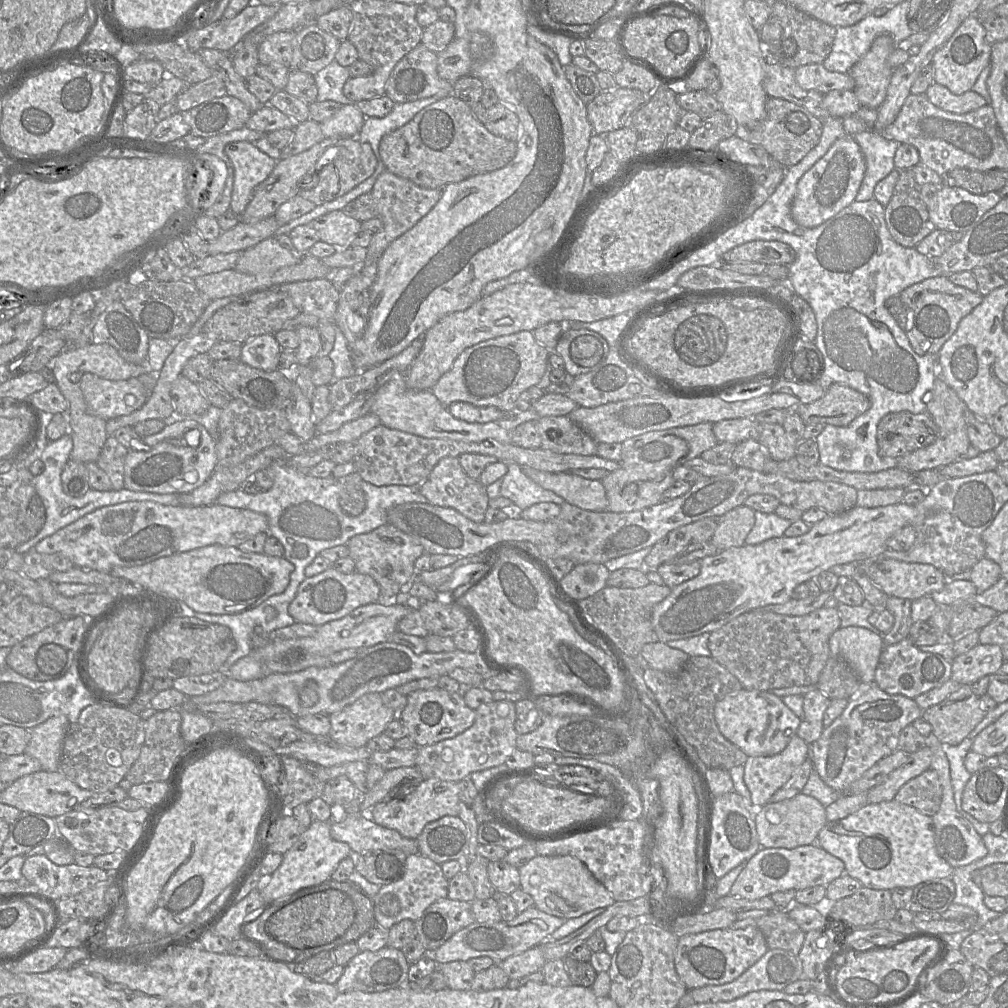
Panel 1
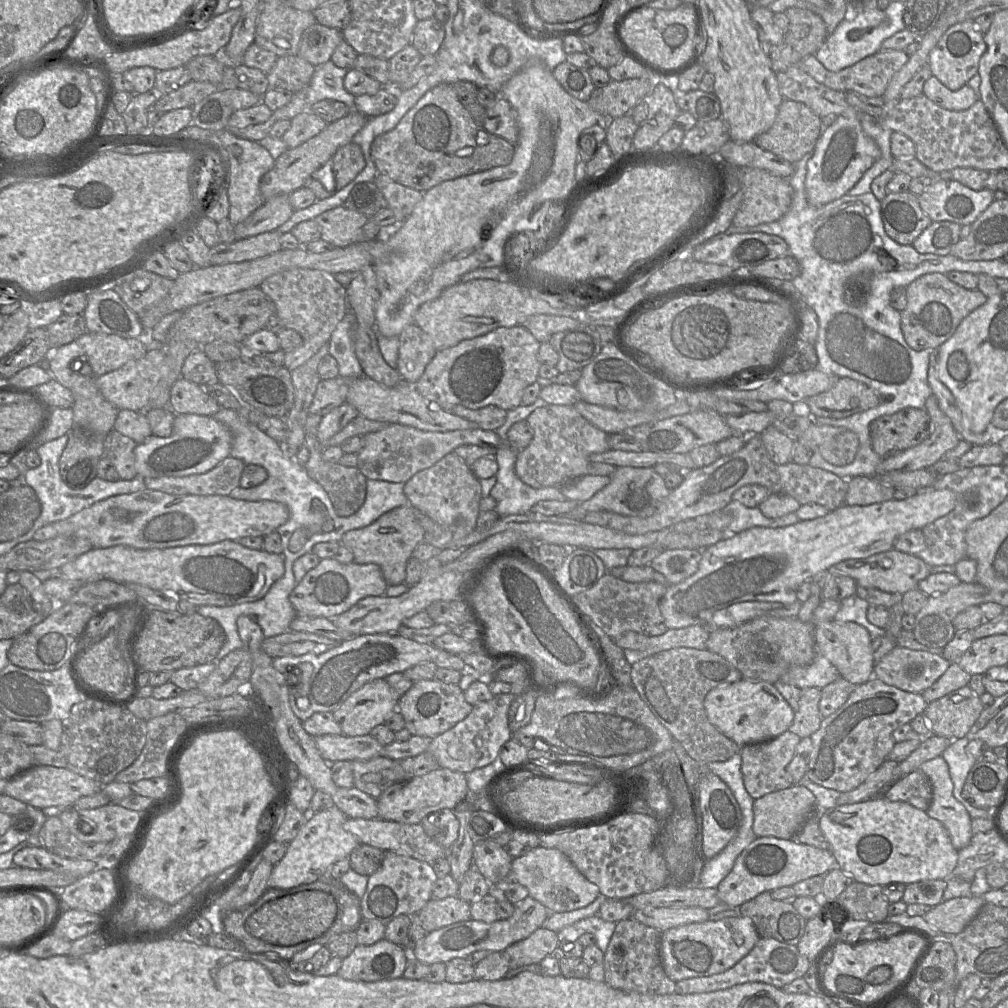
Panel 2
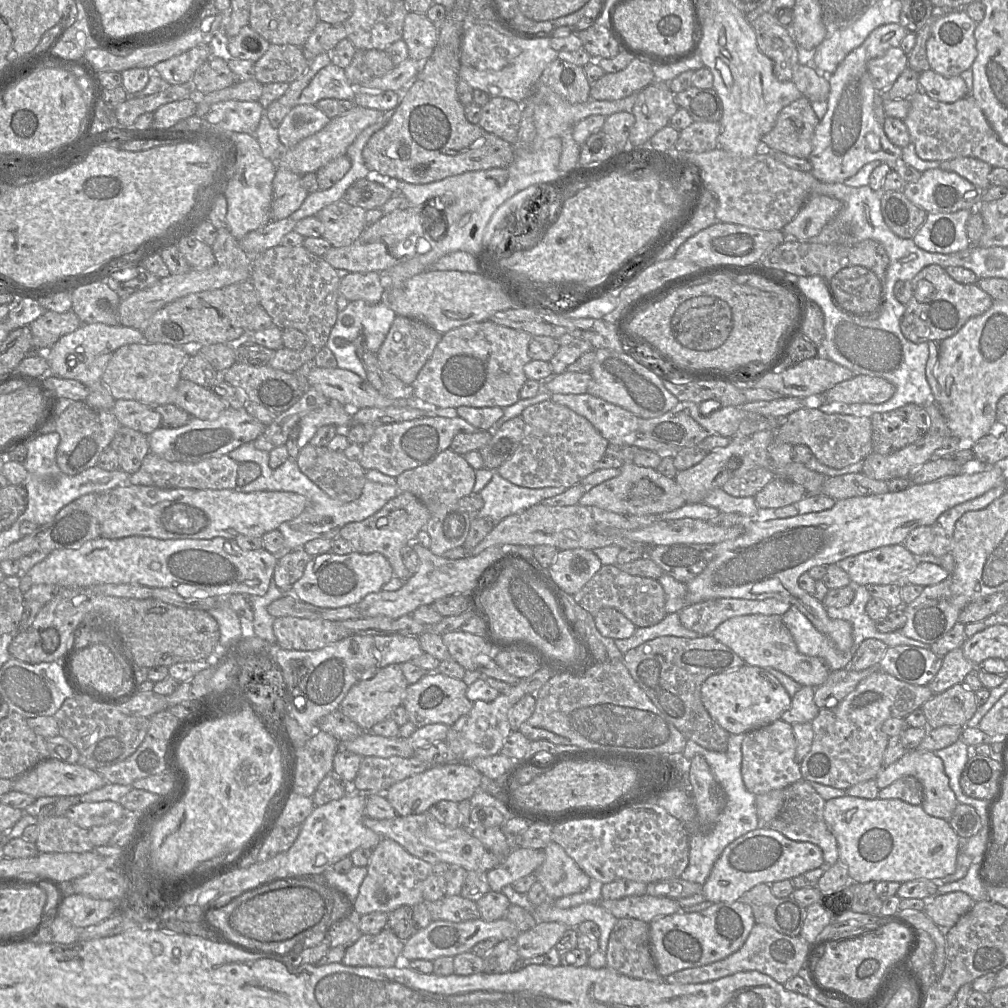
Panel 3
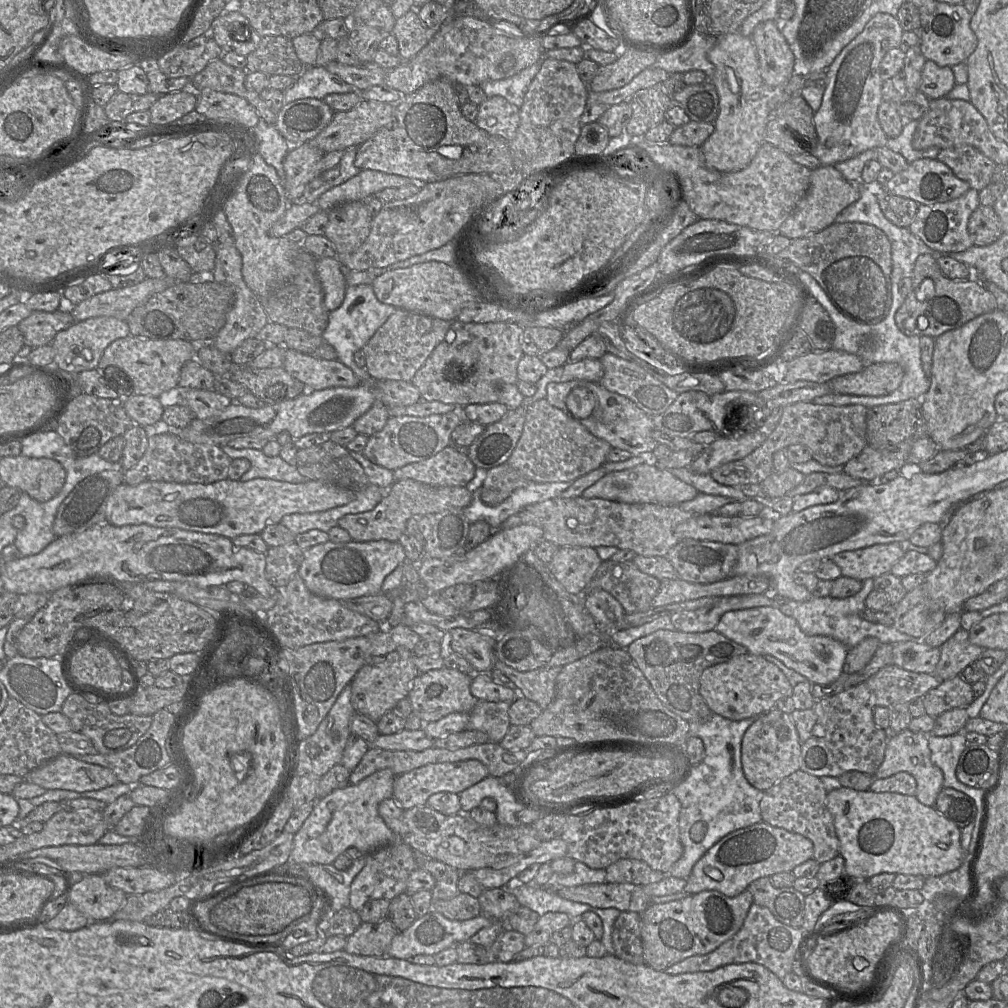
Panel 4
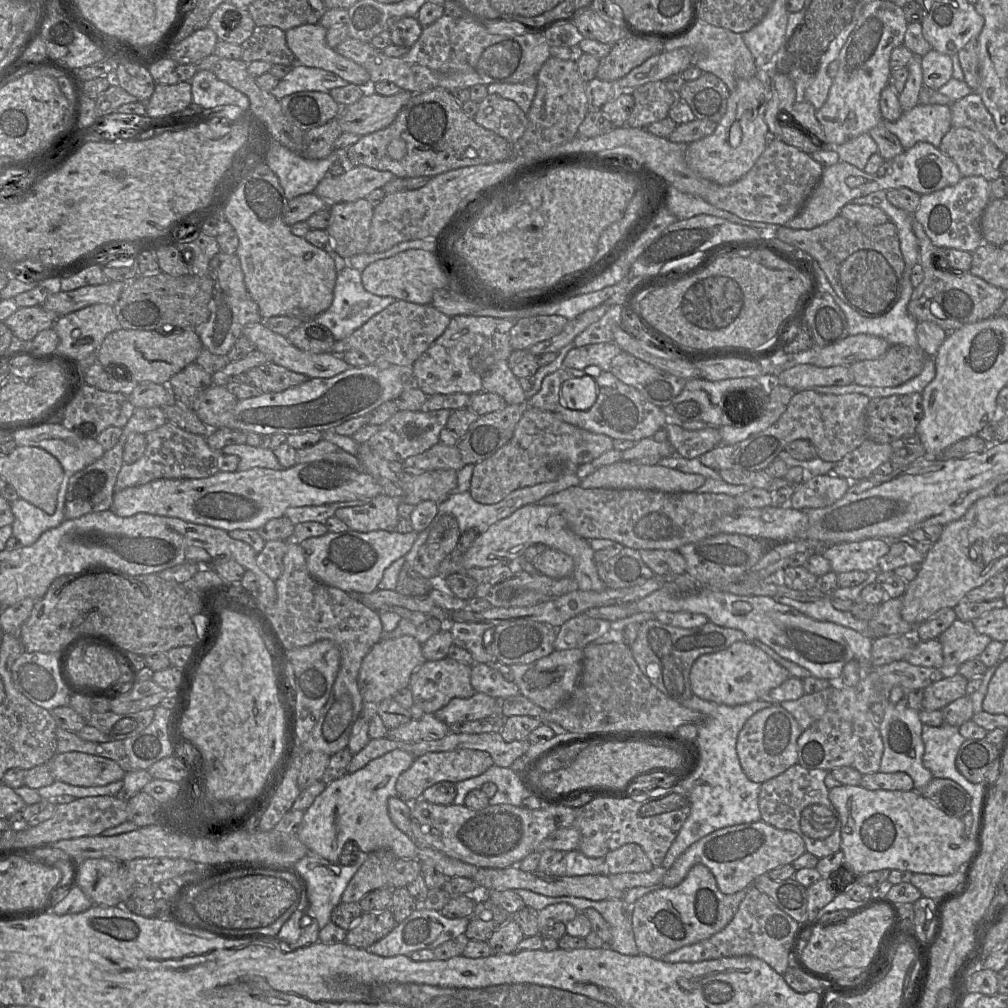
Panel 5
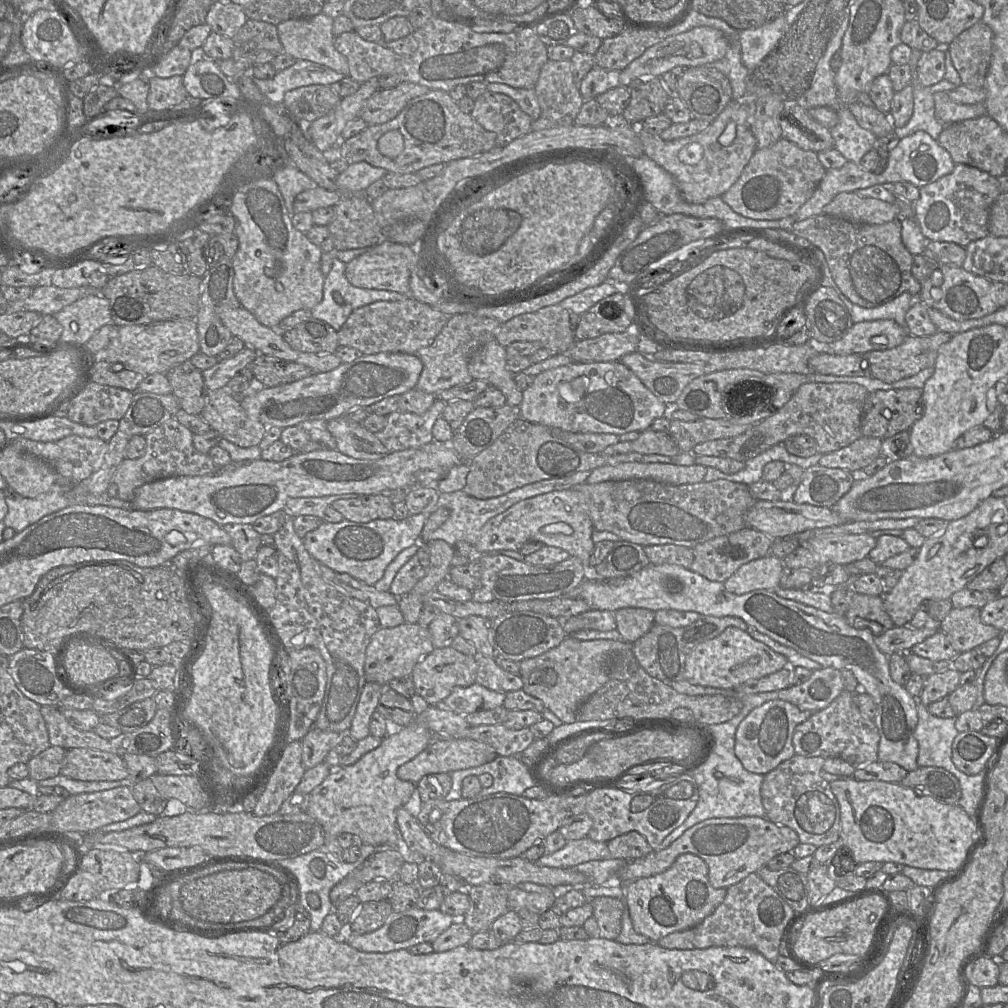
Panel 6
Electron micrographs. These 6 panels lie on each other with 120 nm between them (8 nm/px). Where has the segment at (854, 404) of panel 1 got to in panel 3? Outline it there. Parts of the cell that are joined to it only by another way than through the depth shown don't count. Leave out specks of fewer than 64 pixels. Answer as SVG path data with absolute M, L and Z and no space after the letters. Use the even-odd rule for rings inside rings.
M855 375L827 390L822 395L822 404L881 404L890 400L894 394L894 385L883 378Z

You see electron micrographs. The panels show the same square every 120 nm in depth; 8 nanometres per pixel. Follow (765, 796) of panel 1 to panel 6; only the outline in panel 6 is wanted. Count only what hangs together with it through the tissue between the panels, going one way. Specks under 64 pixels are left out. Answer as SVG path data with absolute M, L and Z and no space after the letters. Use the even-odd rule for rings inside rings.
M781 699L765 702L754 708L739 724L735 735L735 755L747 771L767 774L795 755L792 742L795 727L812 714L811 711L800 710L796 705Z

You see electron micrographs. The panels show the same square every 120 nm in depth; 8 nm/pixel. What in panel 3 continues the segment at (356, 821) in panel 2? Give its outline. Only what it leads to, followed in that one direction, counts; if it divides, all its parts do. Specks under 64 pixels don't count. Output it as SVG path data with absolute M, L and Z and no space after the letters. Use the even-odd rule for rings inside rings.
M428 811L409 816L396 815L392 819L383 820L364 817L363 823L382 838L396 841L410 854L432 865L438 862L446 862L450 865L460 866L467 871L489 871L498 866L504 859L487 850L470 831L462 826L457 828L445 826Z

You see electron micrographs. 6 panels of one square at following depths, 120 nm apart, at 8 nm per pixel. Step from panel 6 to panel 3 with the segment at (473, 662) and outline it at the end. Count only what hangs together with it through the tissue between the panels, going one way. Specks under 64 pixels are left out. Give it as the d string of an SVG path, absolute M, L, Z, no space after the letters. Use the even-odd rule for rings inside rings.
M429 672L418 682L407 687L402 705L407 711L409 721L417 728L436 723L452 726L473 707L473 702L466 696L467 687L463 680L446 676L440 672Z

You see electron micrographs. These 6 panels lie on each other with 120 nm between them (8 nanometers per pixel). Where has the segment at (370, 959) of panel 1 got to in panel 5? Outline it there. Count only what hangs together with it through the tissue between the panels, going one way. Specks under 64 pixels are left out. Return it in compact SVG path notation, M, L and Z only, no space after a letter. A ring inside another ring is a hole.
M390 909L363 912L360 919L347 931L345 942L353 947L368 949L396 925Z

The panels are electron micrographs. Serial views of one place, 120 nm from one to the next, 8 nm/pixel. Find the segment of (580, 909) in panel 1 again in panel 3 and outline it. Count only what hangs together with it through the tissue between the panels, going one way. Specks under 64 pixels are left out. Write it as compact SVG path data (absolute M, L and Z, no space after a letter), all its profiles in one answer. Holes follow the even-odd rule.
M552 841L544 851L545 860L534 874L551 899L580 893L589 887L590 877L560 845Z

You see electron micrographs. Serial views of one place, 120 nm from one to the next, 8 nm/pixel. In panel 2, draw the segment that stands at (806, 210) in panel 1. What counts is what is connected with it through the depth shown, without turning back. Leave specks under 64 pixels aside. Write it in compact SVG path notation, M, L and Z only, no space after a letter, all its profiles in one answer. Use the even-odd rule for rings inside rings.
M838 116L820 136L807 164L805 187L808 202L822 206L848 194L864 173L881 158L877 144L863 131L858 118Z

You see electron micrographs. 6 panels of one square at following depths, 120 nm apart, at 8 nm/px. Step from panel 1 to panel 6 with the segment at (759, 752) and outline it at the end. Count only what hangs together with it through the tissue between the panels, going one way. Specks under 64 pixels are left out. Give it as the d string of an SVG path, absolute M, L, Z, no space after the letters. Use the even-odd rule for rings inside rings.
M731 626L717 637L701 642L687 655L684 680L695 685L734 689L748 680L760 679L787 666L789 662L784 655L755 640L746 631Z

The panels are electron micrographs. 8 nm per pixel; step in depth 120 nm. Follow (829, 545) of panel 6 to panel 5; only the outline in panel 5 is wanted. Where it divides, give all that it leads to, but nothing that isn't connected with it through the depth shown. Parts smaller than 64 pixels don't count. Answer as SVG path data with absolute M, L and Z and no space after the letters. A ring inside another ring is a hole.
M871 538L859 542L829 545L822 554L837 574L853 570L874 573L878 572L879 559L886 555L889 549L890 541Z

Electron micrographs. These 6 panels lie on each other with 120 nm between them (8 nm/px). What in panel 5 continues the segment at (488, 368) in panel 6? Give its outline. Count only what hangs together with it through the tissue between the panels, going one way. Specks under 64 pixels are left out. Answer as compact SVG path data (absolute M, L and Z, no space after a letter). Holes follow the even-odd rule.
M508 360L496 362L483 376L484 391L500 395L507 405L521 404L526 401L526 393L520 386L518 378L509 368Z

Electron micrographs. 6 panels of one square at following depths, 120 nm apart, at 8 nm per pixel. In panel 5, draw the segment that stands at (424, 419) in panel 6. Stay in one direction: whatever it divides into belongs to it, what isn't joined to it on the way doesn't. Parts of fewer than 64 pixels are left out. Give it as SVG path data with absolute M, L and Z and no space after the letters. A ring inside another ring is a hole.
M440 409L422 412L398 410L389 420L379 426L379 431L372 436L368 444L381 457L389 462L403 462L411 456L421 454L440 442L439 434L446 427L452 410Z

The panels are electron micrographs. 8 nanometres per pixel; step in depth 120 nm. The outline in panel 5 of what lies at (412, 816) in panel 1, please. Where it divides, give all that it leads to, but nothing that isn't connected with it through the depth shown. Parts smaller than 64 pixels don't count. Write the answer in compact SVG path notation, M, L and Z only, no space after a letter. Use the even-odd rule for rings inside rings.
M460 749L448 752L430 752L416 758L414 763L398 778L396 790L398 797L412 804L417 802L423 792L432 785L448 781L454 784L477 777L486 772L493 764L489 753L482 750Z

